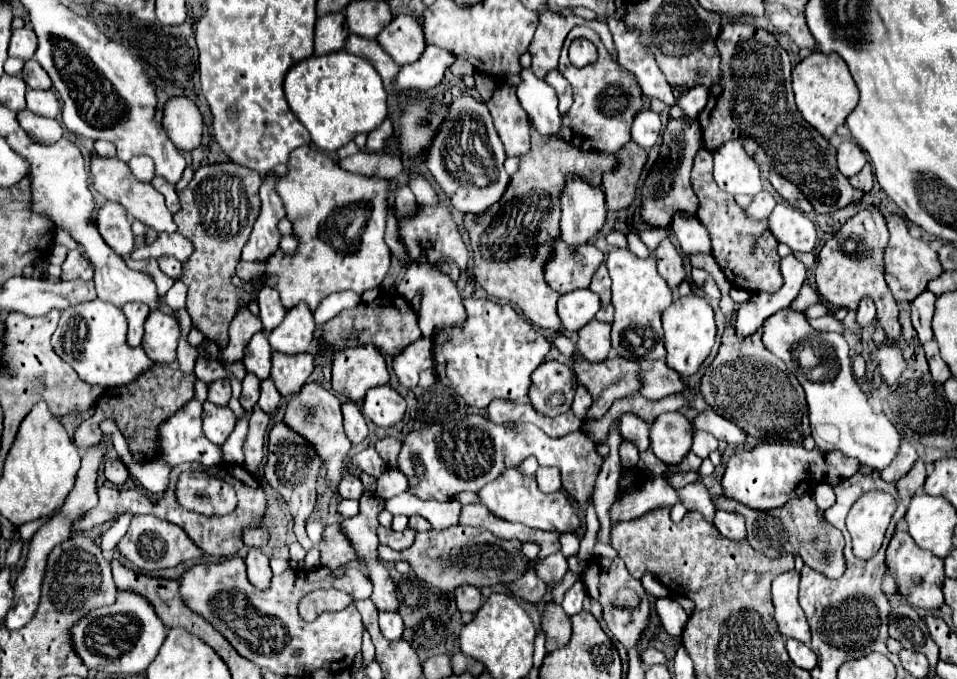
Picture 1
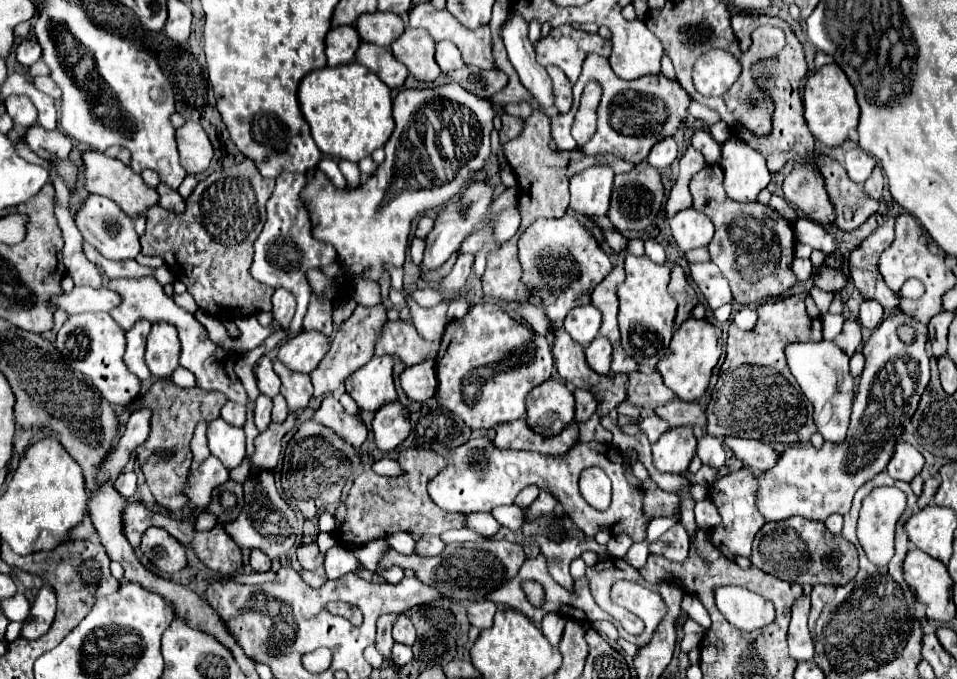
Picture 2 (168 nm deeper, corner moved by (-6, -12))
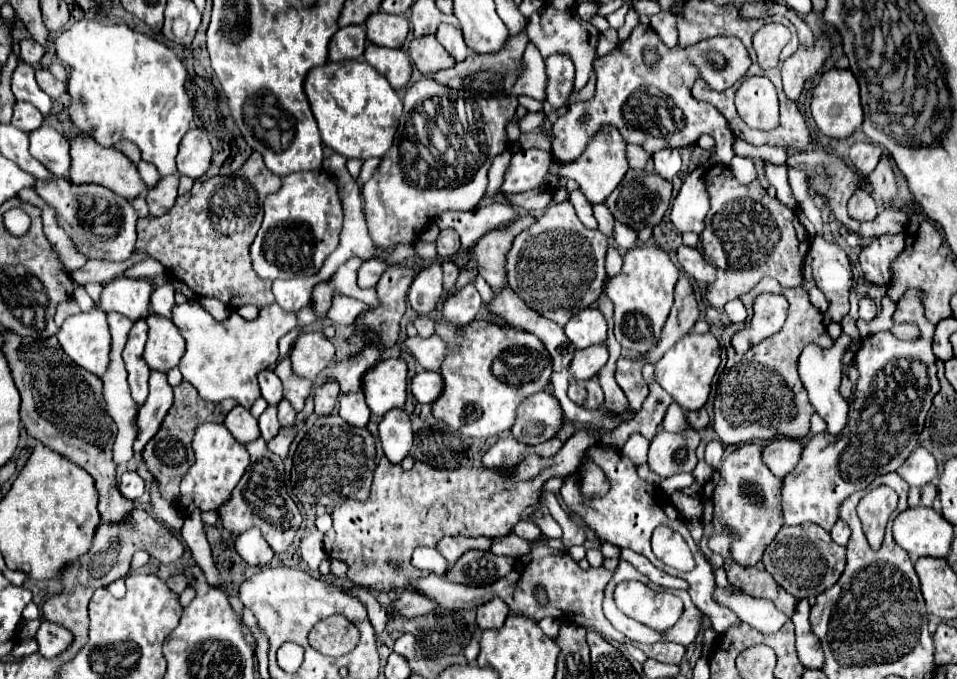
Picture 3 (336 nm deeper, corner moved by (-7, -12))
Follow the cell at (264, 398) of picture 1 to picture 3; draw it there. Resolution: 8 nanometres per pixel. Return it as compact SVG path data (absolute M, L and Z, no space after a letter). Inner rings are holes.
M285 399L279 403L279 423L283 425L283 427L289 427L289 425L293 425L293 421L295 421L295 409L291 407L291 403L287 403Z

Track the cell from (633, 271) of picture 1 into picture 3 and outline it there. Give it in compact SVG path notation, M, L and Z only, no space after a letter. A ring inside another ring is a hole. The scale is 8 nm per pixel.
M643 243L625 253L621 273L607 279L605 293L613 301L613 333L623 349L645 353L655 345L673 305L673 287L679 279L679 269L669 255L655 243Z

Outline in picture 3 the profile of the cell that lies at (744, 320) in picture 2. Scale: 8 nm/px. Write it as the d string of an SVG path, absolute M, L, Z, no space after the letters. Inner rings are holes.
M735 299L735 301L729 301L729 303L723 307L723 315L725 315L731 323L741 323L741 321L745 321L747 311L745 311L745 307L741 305L741 301Z

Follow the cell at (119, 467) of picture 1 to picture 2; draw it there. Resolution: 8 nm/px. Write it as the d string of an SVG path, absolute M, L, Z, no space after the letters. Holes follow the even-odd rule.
M120 473L114 489L122 495L122 497L130 497L136 493L136 473Z

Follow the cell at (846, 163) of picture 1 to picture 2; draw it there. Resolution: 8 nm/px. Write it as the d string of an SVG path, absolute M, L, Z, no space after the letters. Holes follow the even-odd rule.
M850 149L846 153L846 171L848 171L848 177L854 181L854 183L864 183L872 169L874 169L876 161L874 157L870 157L868 153L864 153L862 149Z

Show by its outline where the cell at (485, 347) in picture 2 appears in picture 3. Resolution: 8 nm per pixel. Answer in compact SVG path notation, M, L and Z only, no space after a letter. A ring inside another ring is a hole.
M473 321L461 329L461 335L449 323L435 325L435 333L449 345L457 345L457 349L453 349L441 365L443 393L431 405L431 413L435 419L467 437L487 439L509 431L515 423L519 403L543 391L551 381L551 355L545 345L527 331Z

